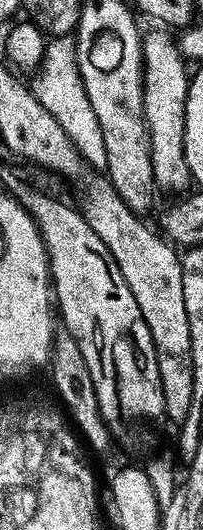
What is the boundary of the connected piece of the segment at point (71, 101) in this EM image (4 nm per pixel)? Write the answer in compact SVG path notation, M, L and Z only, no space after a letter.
M70 36L56 37L46 46L43 60L41 62L43 69L43 81L47 85L55 85L55 105L53 109L56 114L63 115L67 109L67 119L65 117L66 132L71 141L74 142L77 152L83 157L88 166L98 165L103 167L106 163L105 144L101 135L101 126L97 121L97 115L94 114L93 107L90 106L89 95L83 86L82 76L79 73L78 63L75 59L75 46Z

